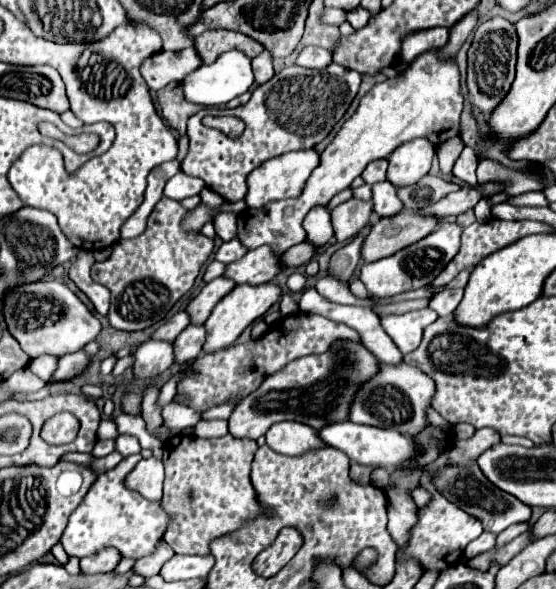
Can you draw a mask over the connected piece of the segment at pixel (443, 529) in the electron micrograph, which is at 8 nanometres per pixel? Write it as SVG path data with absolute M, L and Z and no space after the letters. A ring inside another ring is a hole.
M425 472L421 476L421 486L427 488L433 494L433 500L419 510L419 522L413 526L411 530L411 540L409 544L399 552L401 558L415 558L425 570L443 570L445 566L453 566L459 564L463 558L463 550L465 546L475 540L483 528L481 522L473 516L469 516L467 512L463 512L459 506L451 504L449 500L445 500L431 484L431 474Z

